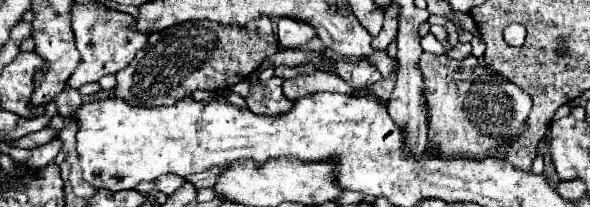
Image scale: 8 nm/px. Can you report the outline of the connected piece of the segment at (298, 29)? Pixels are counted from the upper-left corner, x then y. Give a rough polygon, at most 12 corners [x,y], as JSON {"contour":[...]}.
{"contour":[[278,18],[282,48],[304,48],[316,36],[306,22]]}

